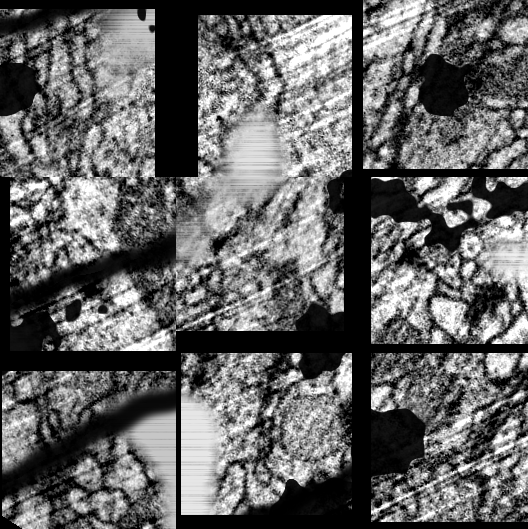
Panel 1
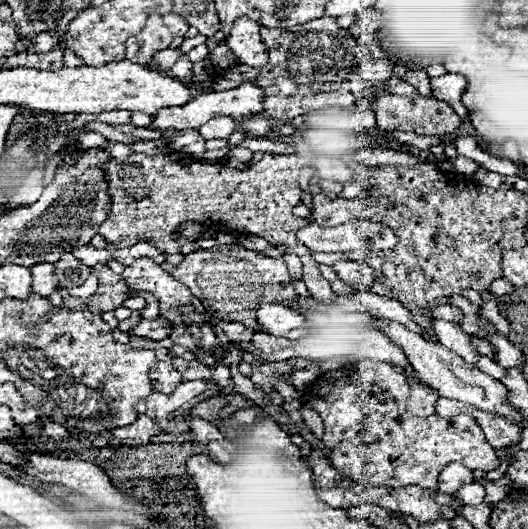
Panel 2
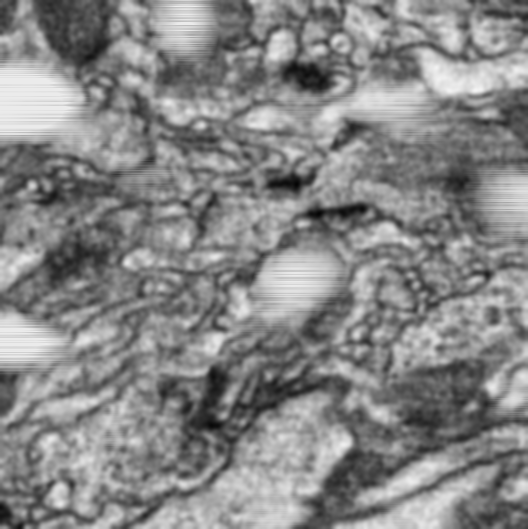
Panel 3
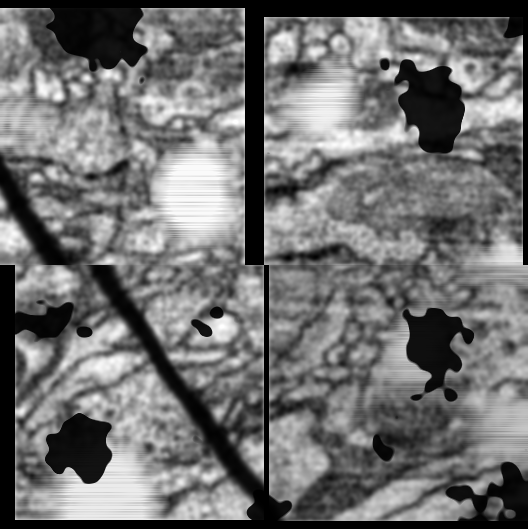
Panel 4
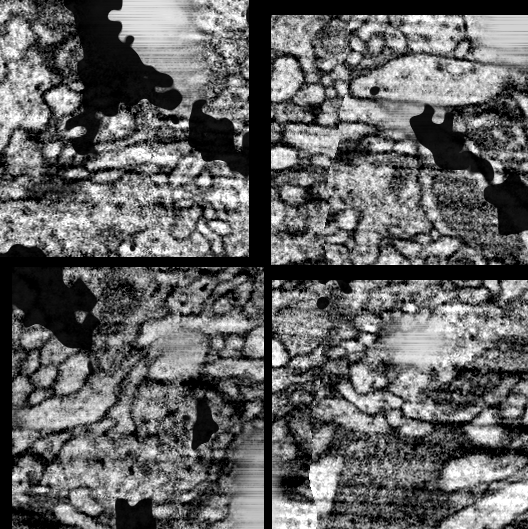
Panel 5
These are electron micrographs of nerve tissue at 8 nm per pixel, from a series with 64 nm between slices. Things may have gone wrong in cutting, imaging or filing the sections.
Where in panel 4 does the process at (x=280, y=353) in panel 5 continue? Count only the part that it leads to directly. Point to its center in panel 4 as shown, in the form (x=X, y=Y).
(x=220, y=328)

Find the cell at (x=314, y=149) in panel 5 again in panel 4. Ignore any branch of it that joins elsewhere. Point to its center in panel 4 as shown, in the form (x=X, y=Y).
(x=240, y=118)

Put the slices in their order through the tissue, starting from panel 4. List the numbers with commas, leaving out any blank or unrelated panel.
4, 3, 1, 2, 5

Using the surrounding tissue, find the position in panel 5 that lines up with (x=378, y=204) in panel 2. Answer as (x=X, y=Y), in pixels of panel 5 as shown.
(x=133, y=216)

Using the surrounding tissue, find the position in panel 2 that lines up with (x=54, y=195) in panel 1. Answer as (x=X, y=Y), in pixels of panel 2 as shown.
(x=131, y=336)

